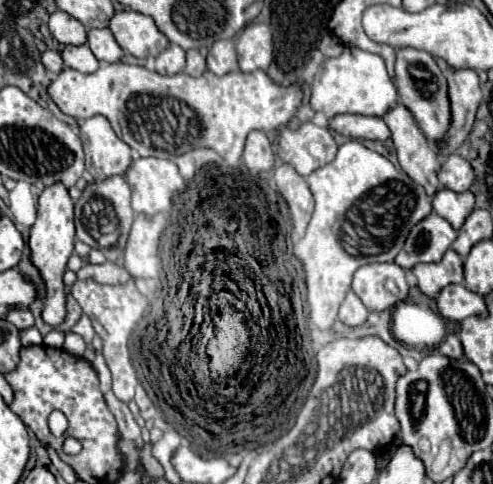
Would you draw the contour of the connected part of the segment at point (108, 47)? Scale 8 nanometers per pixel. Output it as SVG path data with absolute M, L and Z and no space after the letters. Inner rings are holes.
M89 29L89 41L87 45L91 47L93 55L99 61L105 63L117 63L123 57L123 49L115 41L113 33L109 29Z

